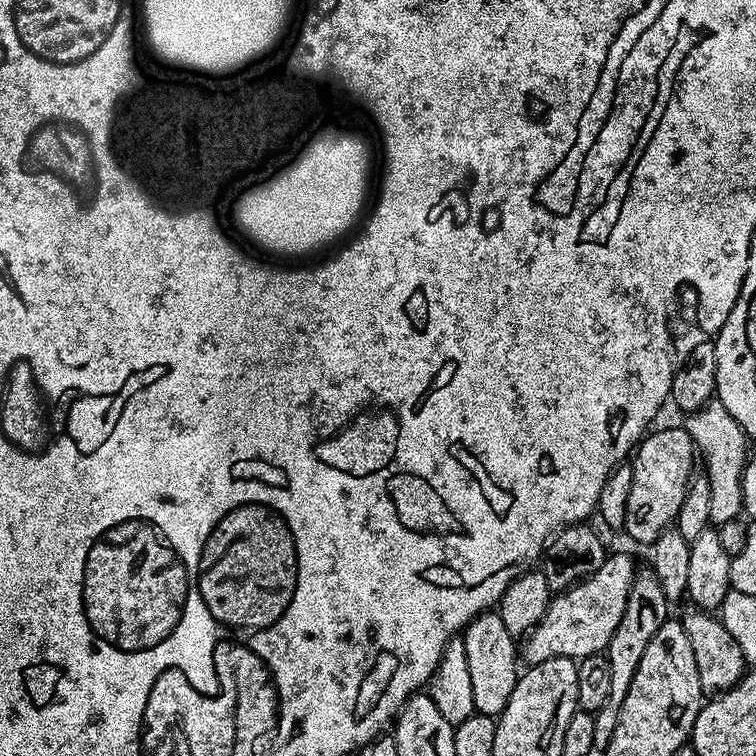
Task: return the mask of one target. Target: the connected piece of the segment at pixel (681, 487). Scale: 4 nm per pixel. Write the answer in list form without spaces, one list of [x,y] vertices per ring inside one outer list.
[[[687,427],[660,428],[649,431],[644,439],[636,445],[634,455],[631,457],[632,481],[630,482],[630,499],[626,502],[626,518],[624,519],[623,531],[628,532],[632,540],[640,544],[651,546],[659,535],[676,523],[676,515],[682,510],[682,502],[686,502],[688,483],[692,481],[694,469],[698,464],[698,449],[690,438]]]

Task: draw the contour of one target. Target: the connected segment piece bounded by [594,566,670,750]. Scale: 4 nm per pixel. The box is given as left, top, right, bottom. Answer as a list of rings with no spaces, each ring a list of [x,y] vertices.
[[[644,566],[637,571],[632,589],[626,602],[626,614],[622,614],[622,622],[618,622],[618,630],[614,630],[614,638],[610,638],[606,655],[610,662],[610,695],[606,702],[594,714],[594,749],[602,750],[610,742],[614,734],[614,726],[618,726],[618,714],[622,710],[622,702],[626,702],[626,690],[630,690],[630,682],[634,682],[634,670],[638,670],[638,662],[642,662],[642,654],[646,654],[646,646],[650,646],[650,638],[658,634],[658,626],[670,619],[670,603],[662,592],[658,578],[651,567]]]

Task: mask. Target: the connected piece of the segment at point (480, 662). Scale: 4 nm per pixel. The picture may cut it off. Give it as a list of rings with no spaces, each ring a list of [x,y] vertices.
[[[489,610],[475,616],[462,633],[466,646],[466,658],[470,662],[470,682],[474,685],[474,706],[482,716],[499,717],[504,711],[506,702],[510,702],[510,694],[514,694],[514,686],[518,679],[518,644],[506,630],[506,622],[502,622],[499,611]]]

